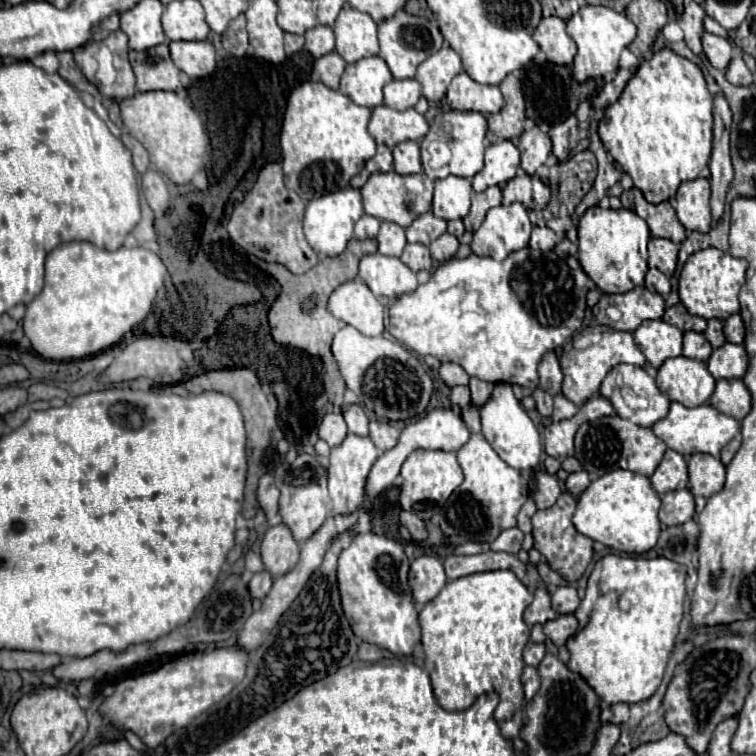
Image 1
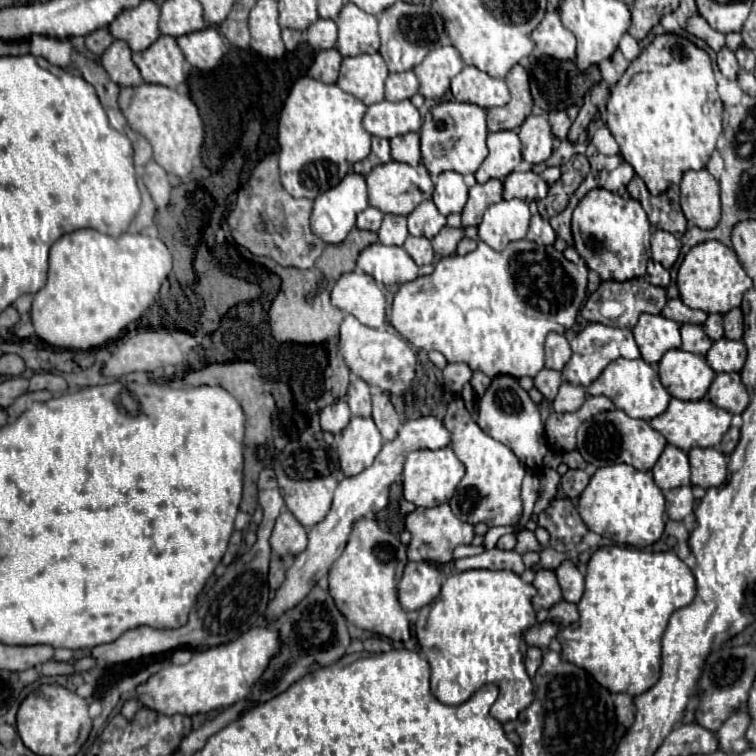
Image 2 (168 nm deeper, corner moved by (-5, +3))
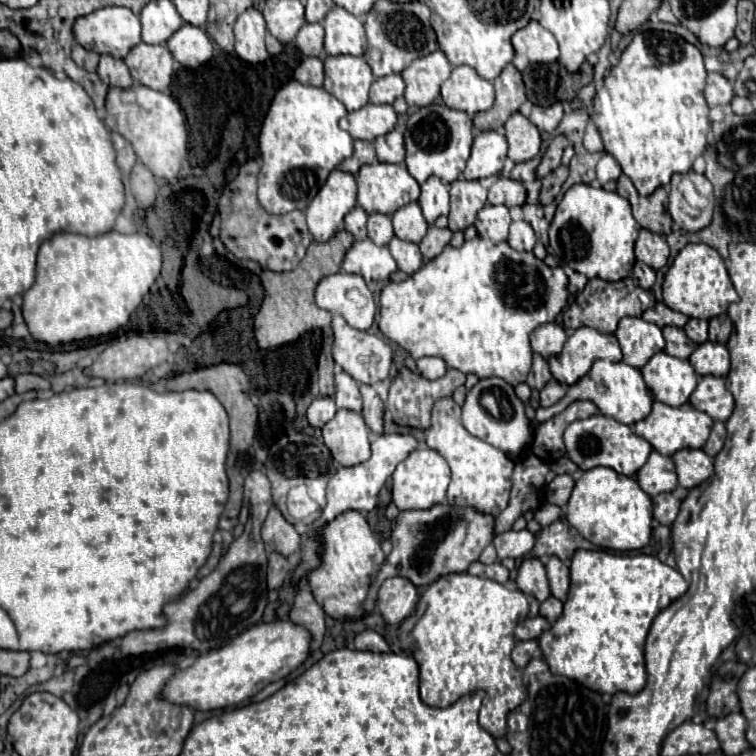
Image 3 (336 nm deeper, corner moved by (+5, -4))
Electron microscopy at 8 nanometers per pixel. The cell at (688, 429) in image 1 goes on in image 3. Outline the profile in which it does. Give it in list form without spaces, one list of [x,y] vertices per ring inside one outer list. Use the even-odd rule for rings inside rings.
[[[655,401],[653,403],[653,411],[635,423],[635,433],[643,439],[647,439],[651,443],[651,447],[655,447],[655,451],[659,451],[661,455],[673,455],[677,453],[679,449],[701,449],[705,447],[705,441],[709,439],[709,433],[713,429],[713,419],[691,407],[689,403],[681,405],[681,407],[669,407],[665,403],[659,403]]]

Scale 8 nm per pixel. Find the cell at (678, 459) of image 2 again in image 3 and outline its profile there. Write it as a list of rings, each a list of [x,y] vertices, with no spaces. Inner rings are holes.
[[[653,451],[647,463],[637,471],[637,481],[641,489],[651,497],[665,493],[665,491],[675,491],[677,473],[675,473],[673,459]]]

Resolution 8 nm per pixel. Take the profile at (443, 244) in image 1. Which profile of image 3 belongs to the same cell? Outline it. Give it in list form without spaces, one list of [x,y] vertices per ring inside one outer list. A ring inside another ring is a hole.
[[[435,225],[429,227],[427,235],[423,237],[423,241],[419,243],[419,249],[423,253],[425,259],[435,259],[443,249],[445,245],[449,245],[453,233],[449,229],[437,229]]]

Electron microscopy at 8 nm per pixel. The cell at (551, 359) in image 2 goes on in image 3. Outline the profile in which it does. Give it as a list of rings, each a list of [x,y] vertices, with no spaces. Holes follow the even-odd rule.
[[[549,323],[549,325],[537,327],[531,333],[531,347],[543,359],[549,359],[549,357],[557,357],[561,353],[565,339],[567,339],[567,333],[557,323]]]

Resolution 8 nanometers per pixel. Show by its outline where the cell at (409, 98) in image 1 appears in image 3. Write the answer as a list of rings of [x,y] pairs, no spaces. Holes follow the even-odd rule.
[[[387,75],[375,79],[371,85],[369,101],[371,103],[393,103],[397,97],[401,97],[405,91],[405,81],[399,75]]]

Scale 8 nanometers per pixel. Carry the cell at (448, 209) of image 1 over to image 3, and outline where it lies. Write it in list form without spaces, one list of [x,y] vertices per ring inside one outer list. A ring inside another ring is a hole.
[[[429,177],[423,185],[421,185],[421,195],[419,195],[419,205],[423,209],[423,215],[427,219],[429,225],[435,223],[435,219],[439,215],[447,215],[449,213],[449,187],[445,183],[441,183],[439,177]]]

